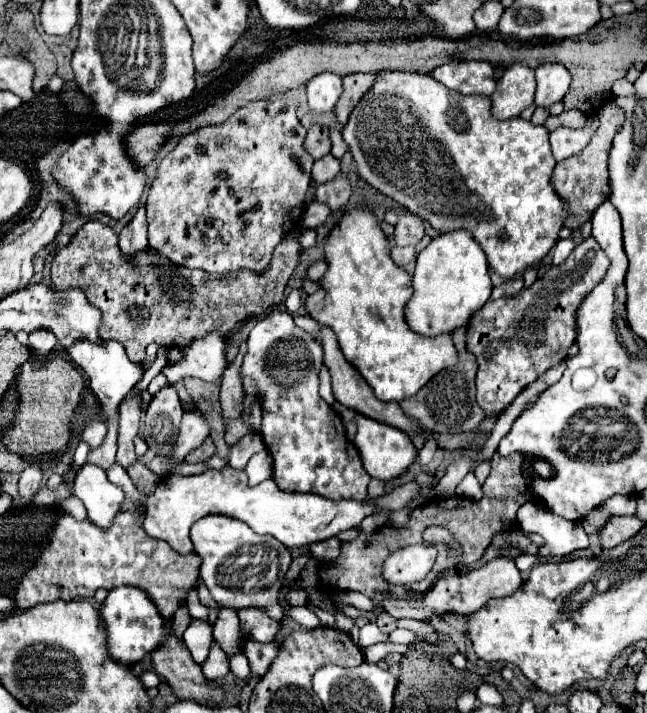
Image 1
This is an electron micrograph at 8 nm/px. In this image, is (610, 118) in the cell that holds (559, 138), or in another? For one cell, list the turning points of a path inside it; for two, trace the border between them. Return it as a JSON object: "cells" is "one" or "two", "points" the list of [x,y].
{"cells":"two","points":[[557,162],[579,154],[581,150],[584,150],[589,145],[589,142],[591,142],[600,126],[597,114]]}

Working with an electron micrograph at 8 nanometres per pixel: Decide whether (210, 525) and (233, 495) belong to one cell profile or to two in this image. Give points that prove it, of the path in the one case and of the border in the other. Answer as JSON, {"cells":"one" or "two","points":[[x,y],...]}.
{"cells":"two","points":[[194,551],[190,537],[191,526],[197,520],[209,514],[224,514],[225,516],[236,518],[241,520],[241,522],[245,522],[255,532]]}

